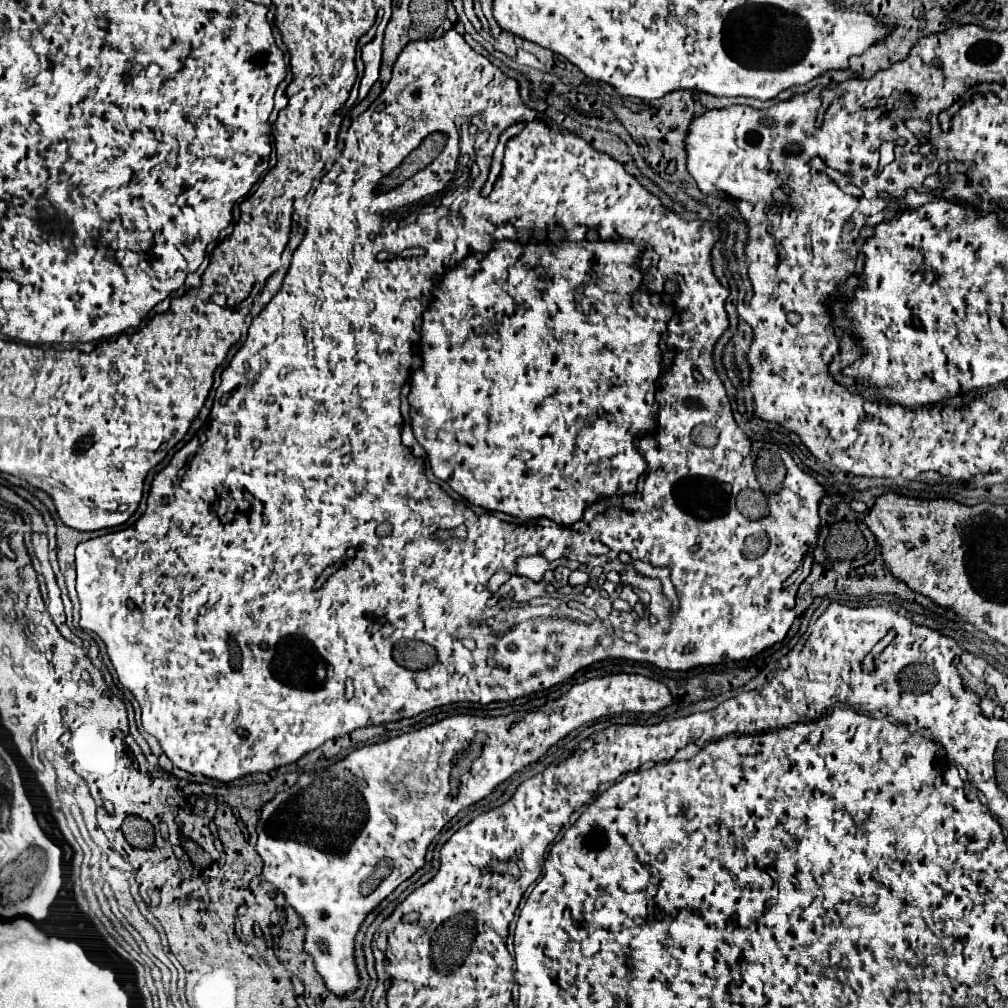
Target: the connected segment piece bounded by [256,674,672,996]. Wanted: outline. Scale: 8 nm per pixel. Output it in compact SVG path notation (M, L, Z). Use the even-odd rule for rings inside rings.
M612 674L612 676L602 676L602 678L592 678L592 680L586 680L582 684L576 684L572 690L568 690L562 698L554 700L554 702L548 702L544 704L540 710L536 712L530 712L526 714L522 720L518 722L510 722L510 716L498 716L498 718L480 718L480 716L470 716L470 714L460 714L460 716L450 716L450 718L444 718L442 722L436 722L432 726L426 726L426 728L420 728L420 730L414 730L414 732L408 732L408 734L402 734L402 736L396 736L392 740L386 740L386 742L380 742L380 744L374 744L374 746L364 746L352 754L348 754L344 760L332 764L330 768L326 770L320 770L320 772L306 772L300 776L300 780L286 792L280 792L276 794L270 802L264 804L262 808L262 814L260 814L260 822L258 822L258 844L256 844L256 852L262 856L264 860L264 878L268 882L272 882L280 892L284 892L288 904L302 916L308 932L306 932L306 952L314 958L314 964L316 964L316 970L320 972L320 976L324 978L326 982L326 988L332 990L334 994L338 996L346 996L350 992L354 992L358 988L358 970L354 966L354 936L364 920L364 916L374 908L378 906L398 884L402 884L404 880L408 880L416 870L420 870L424 866L424 856L426 856L426 850L430 846L430 842L434 840L434 836L442 830L442 826L446 822L450 822L460 810L476 804L478 800L486 798L488 794L492 794L496 790L498 784L502 784L504 780L508 780L514 772L522 770L524 766L536 762L542 754L546 754L546 750L550 746L554 746L558 740L562 740L568 732L576 730L578 726L582 726L584 722L590 722L594 718L600 718L600 716L606 716L606 714L620 714L626 712L633 713L648 713L654 714L666 706L672 704L672 696L670 696L670 690L658 682L658 680L652 680L652 678L646 678L646 676L638 676L638 674ZM476 744L482 744L482 752L476 756L476 758L468 758L472 746Z

